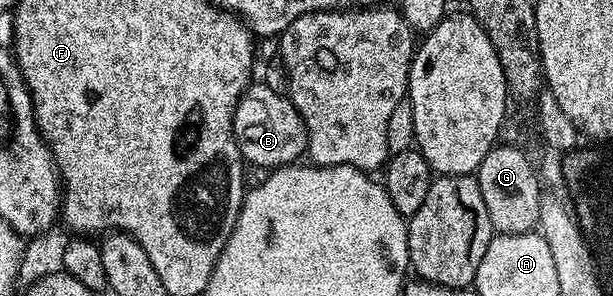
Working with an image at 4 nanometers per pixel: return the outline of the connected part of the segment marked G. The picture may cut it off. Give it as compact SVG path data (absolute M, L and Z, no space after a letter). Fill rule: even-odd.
M494 145L475 171L479 192L483 192L483 204L487 204L487 216L491 216L497 234L528 234L538 229L541 220L541 182L532 160L521 149L520 145Z

